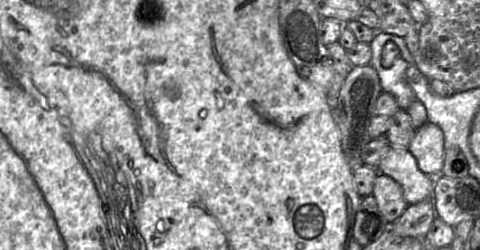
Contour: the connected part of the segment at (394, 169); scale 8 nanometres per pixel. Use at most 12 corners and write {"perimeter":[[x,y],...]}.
{"perimeter":[[390,148],[376,170],[408,205],[433,197],[435,178],[408,149]]}

